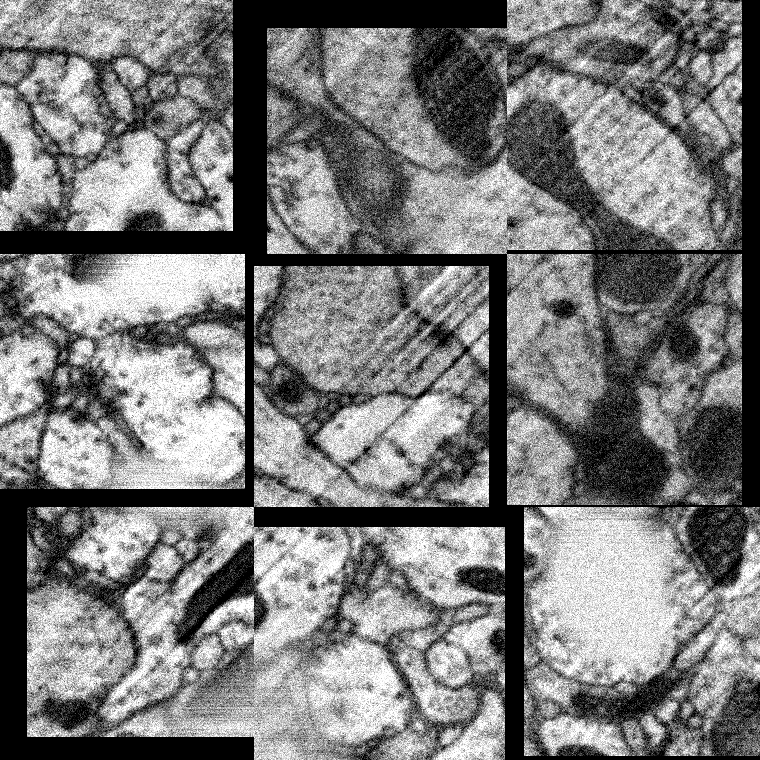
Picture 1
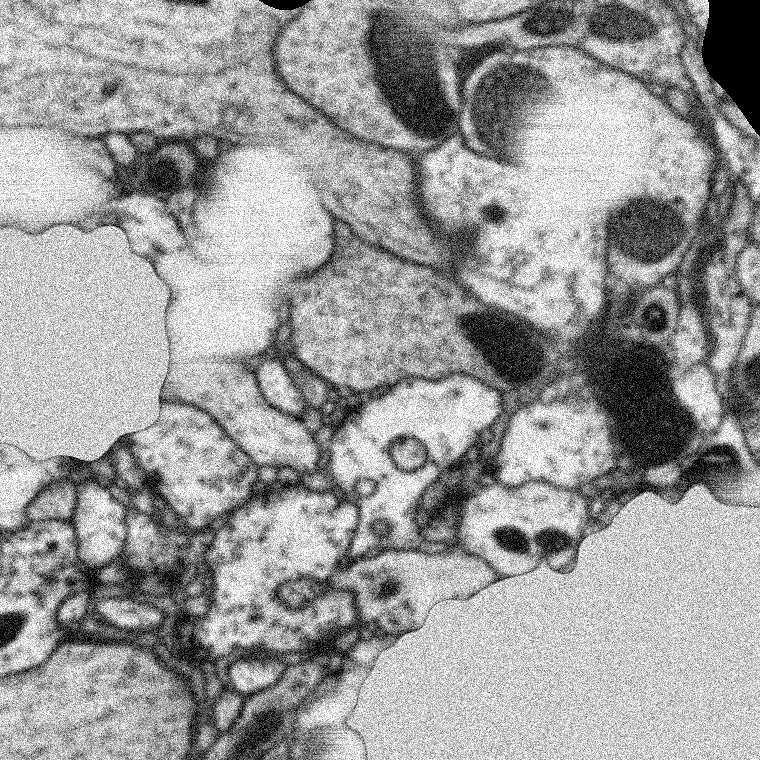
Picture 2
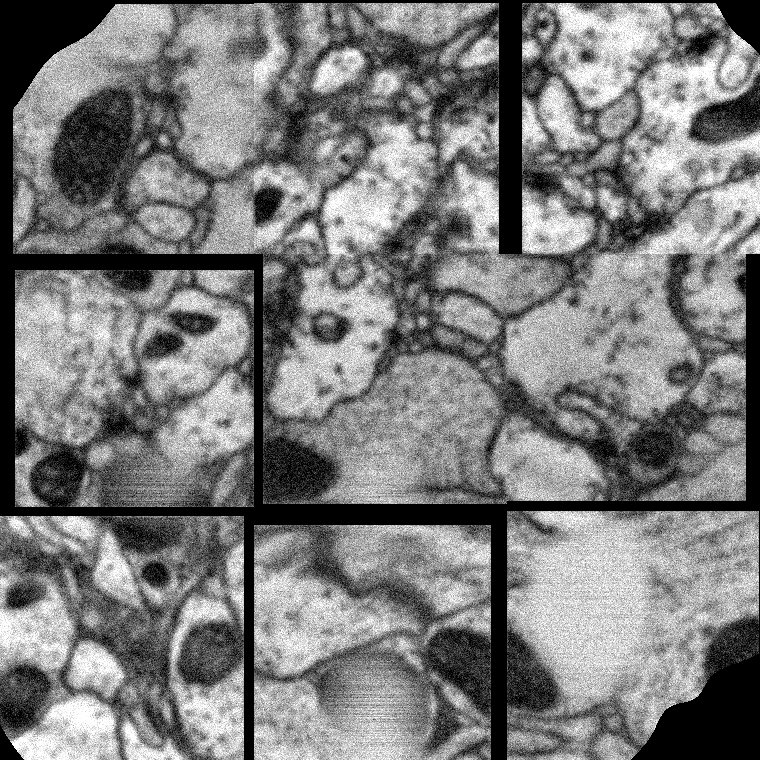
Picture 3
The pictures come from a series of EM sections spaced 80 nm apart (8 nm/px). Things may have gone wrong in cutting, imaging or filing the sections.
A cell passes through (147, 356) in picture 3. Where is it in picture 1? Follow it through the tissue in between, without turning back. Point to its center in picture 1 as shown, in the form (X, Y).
(451, 558)

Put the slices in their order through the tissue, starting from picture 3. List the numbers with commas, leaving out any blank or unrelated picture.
3, 2, 1

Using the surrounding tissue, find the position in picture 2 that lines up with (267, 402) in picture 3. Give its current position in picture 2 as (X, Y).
(498, 418)

